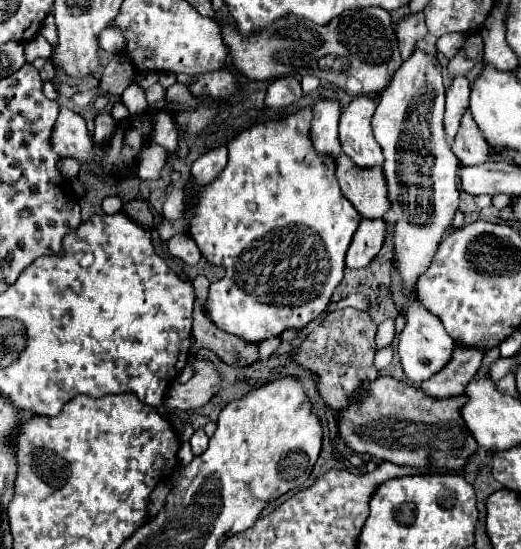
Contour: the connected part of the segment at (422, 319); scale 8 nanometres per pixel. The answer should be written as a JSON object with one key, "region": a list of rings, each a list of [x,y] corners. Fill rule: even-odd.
{"region":[[[417,297],[411,299],[411,303],[405,311],[405,319],[407,319],[407,325],[399,335],[399,357],[401,357],[401,365],[403,365],[407,379],[413,385],[421,385],[425,379],[433,377],[437,371],[441,371],[447,365],[447,361],[453,355],[455,341],[451,341],[449,333],[441,325],[441,321],[437,321],[437,317],[431,317],[431,313],[427,313],[417,303]]]}

